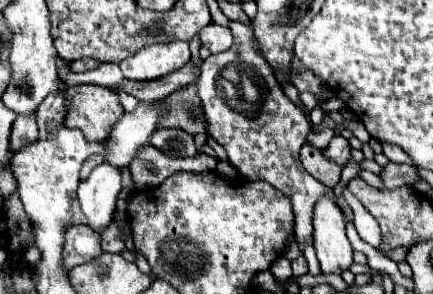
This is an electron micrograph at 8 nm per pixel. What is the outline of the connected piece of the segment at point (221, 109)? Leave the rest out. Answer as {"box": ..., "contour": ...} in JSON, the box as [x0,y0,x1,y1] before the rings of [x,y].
{"box":[199,21,335,247],"contour":[[[231,21],[229,29],[233,33],[233,47],[209,55],[201,65],[199,75],[199,99],[205,107],[205,117],[209,123],[209,135],[227,151],[229,163],[249,181],[267,181],[275,185],[287,199],[291,199],[295,209],[295,237],[303,247],[305,239],[313,235],[311,215],[315,201],[321,195],[335,199],[333,189],[315,181],[299,165],[299,149],[307,141],[309,123],[303,111],[293,105],[281,85],[277,83],[267,61],[255,51],[255,41],[247,25]]]}

